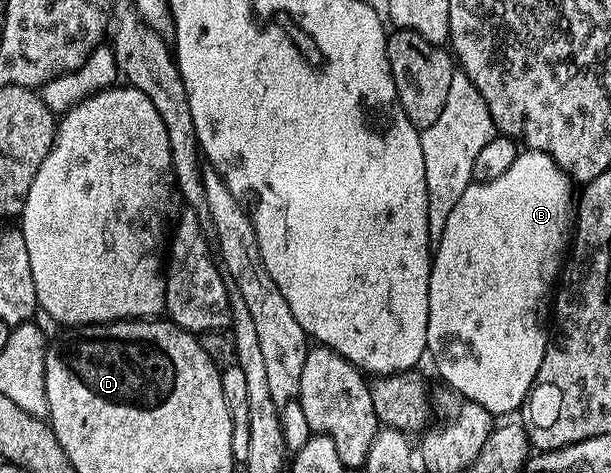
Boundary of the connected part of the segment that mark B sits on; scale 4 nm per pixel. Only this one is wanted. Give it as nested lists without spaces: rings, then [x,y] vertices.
[[[519,151],[516,162],[508,166],[500,178],[492,178],[492,182],[471,182],[468,190],[456,202],[452,214],[448,214],[448,222],[444,225],[444,234],[437,237],[436,247],[432,252],[430,265],[430,281],[428,282],[428,334],[426,350],[429,359],[434,359],[442,380],[450,388],[455,388],[462,395],[463,401],[484,406],[495,417],[502,418],[505,412],[514,412],[525,405],[530,387],[534,384],[536,374],[540,370],[540,362],[544,362],[548,343],[548,317],[552,312],[552,289],[559,279],[572,244],[572,229],[576,224],[576,188],[564,169],[556,166],[554,159],[546,152]]]

